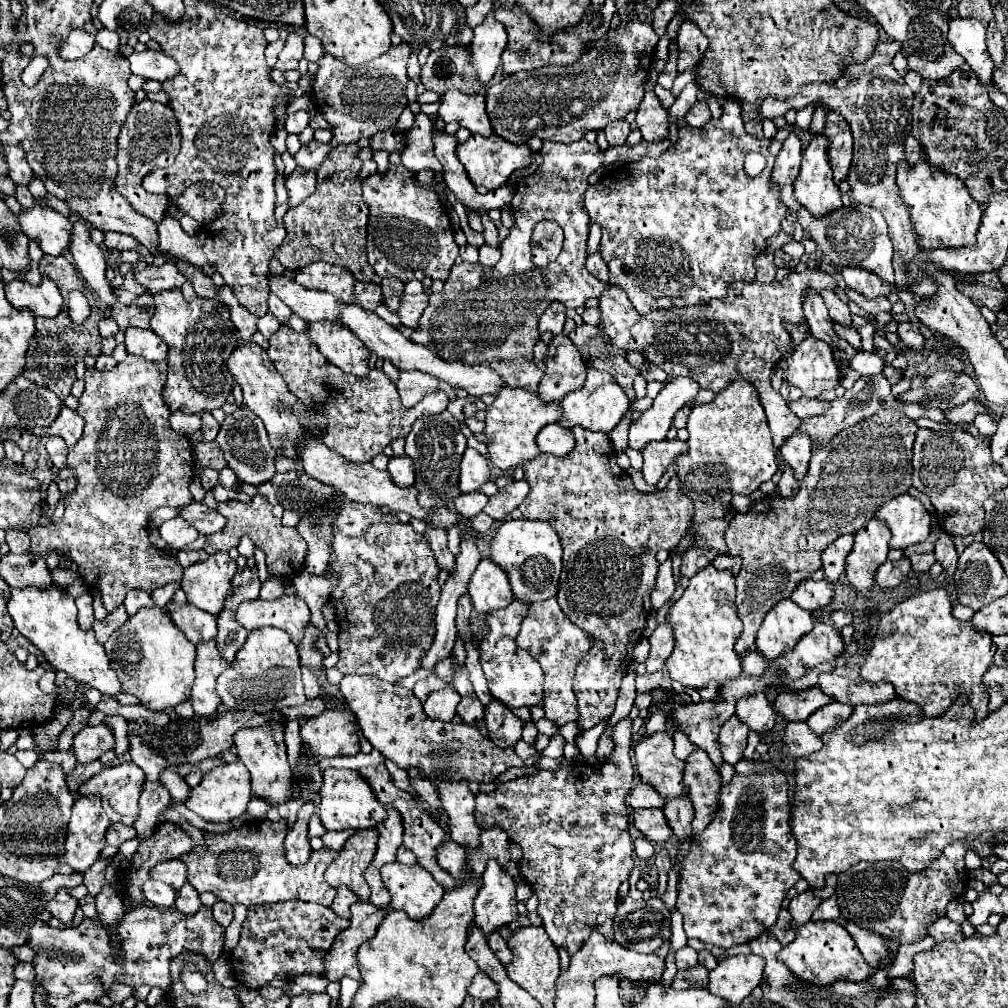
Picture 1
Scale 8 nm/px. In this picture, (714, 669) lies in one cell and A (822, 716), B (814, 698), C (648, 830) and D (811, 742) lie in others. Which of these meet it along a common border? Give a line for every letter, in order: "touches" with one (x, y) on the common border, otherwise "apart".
A: apart
B: apart
C: apart
D: apart

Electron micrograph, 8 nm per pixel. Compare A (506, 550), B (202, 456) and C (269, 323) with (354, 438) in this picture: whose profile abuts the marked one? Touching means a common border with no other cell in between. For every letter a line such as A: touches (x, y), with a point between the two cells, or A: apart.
A: apart
B: apart
C: touches (275, 332)

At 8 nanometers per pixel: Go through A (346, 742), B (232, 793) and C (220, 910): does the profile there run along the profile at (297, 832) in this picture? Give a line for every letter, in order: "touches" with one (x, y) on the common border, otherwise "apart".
A: apart
B: apart
C: apart

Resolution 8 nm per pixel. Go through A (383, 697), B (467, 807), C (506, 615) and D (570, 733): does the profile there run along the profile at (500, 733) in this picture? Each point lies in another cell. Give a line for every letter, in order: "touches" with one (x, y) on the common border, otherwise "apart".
A: touches (495, 743)
B: apart
C: touches (502, 703)
D: apart

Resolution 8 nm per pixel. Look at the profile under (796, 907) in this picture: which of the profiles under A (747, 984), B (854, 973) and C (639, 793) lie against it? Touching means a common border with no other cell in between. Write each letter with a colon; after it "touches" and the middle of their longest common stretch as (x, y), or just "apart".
A: apart
B: touches (804, 923)
C: apart

